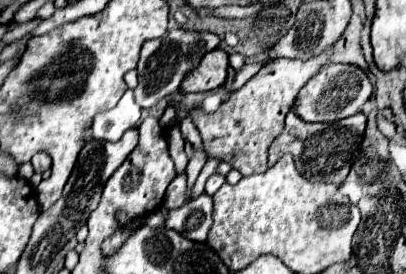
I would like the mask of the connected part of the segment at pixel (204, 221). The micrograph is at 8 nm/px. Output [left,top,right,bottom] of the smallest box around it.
[164,195,212,243]

